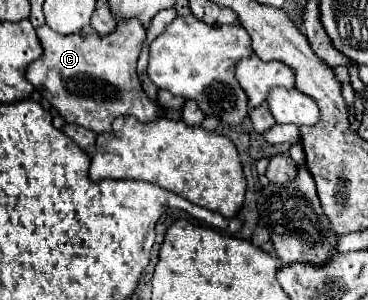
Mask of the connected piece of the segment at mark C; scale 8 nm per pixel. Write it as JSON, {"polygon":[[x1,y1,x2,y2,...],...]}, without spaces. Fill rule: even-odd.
{"polygon":[[137,18,117,22,113,34,107,36,97,34,89,26,81,28,77,34,63,36,47,24,37,28,37,36,43,46,43,54,27,66,25,78,51,102,51,106,55,106,65,122,73,122,101,134,111,130,111,122,117,116,131,114,141,122,159,118,157,106,147,98,137,78,137,58,147,38,147,28,141,26]]}

